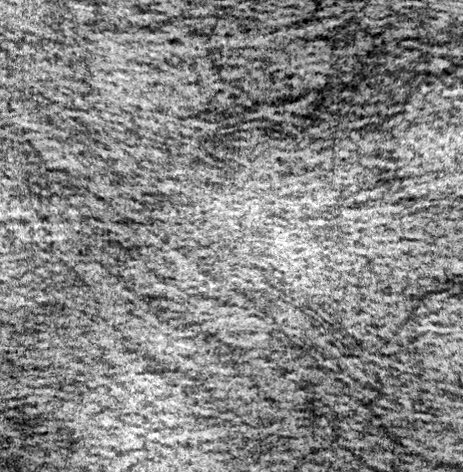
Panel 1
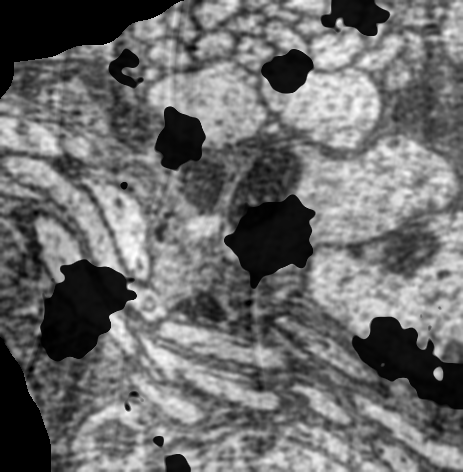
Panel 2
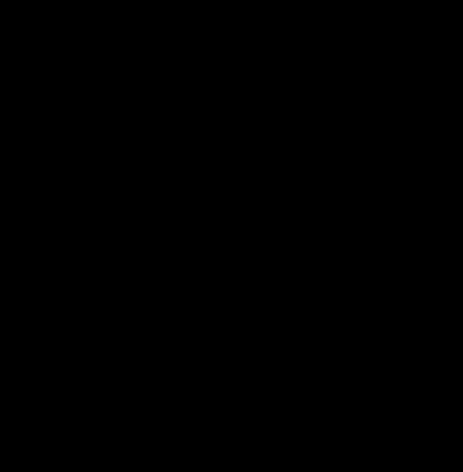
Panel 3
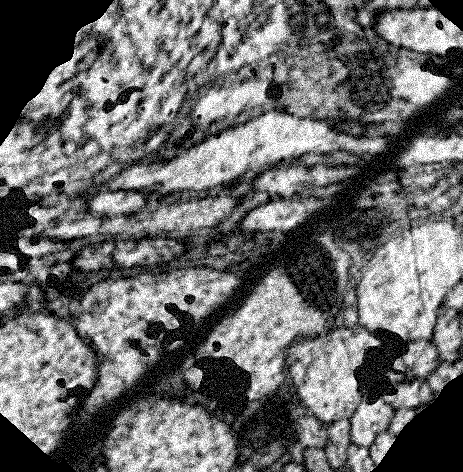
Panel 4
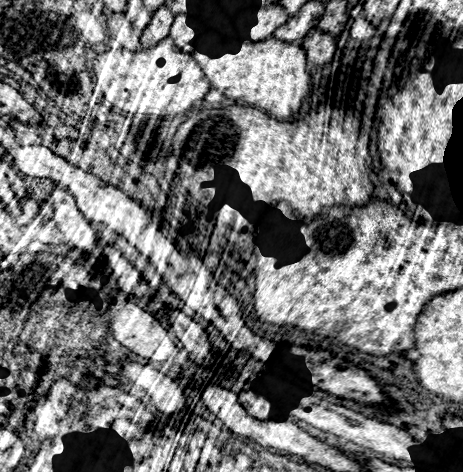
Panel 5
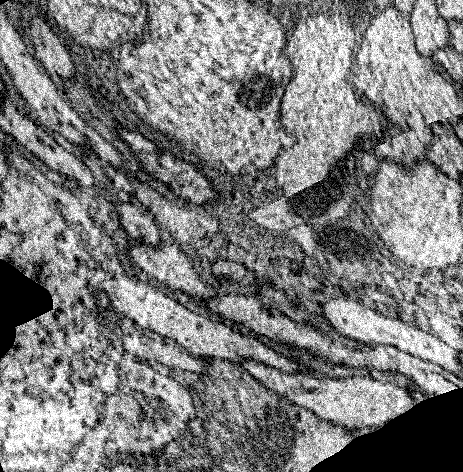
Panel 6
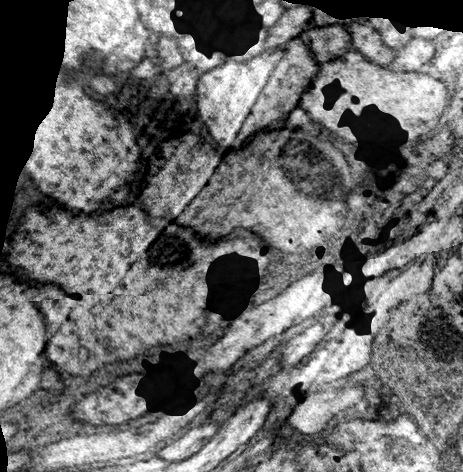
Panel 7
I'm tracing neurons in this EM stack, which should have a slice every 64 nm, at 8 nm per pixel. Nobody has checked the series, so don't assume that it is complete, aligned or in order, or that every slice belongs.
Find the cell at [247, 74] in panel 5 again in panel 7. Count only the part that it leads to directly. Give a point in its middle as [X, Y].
[234, 101]

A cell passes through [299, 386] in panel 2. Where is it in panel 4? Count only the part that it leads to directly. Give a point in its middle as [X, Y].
[118, 202]

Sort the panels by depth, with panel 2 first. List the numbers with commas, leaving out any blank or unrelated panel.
2, 6, 4, 1, 7, 5

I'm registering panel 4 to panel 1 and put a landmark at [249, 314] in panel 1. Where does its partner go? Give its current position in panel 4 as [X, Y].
[194, 233]

